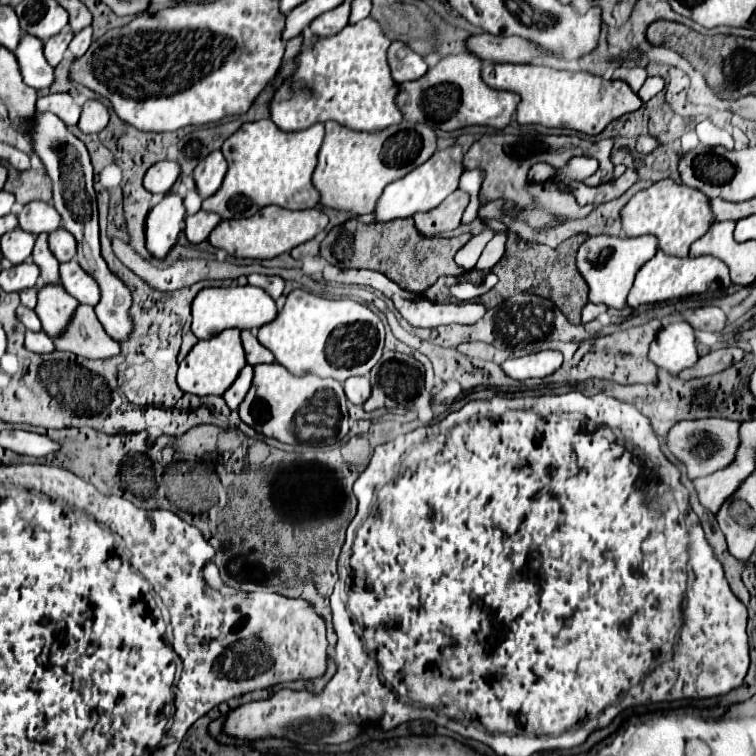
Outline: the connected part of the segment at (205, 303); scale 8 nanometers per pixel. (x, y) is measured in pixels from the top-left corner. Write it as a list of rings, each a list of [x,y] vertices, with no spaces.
[[[237,285],[237,287],[205,287],[193,299],[193,323],[191,331],[197,339],[211,339],[223,329],[259,329],[271,323],[277,315],[275,301],[261,289],[253,285]]]

